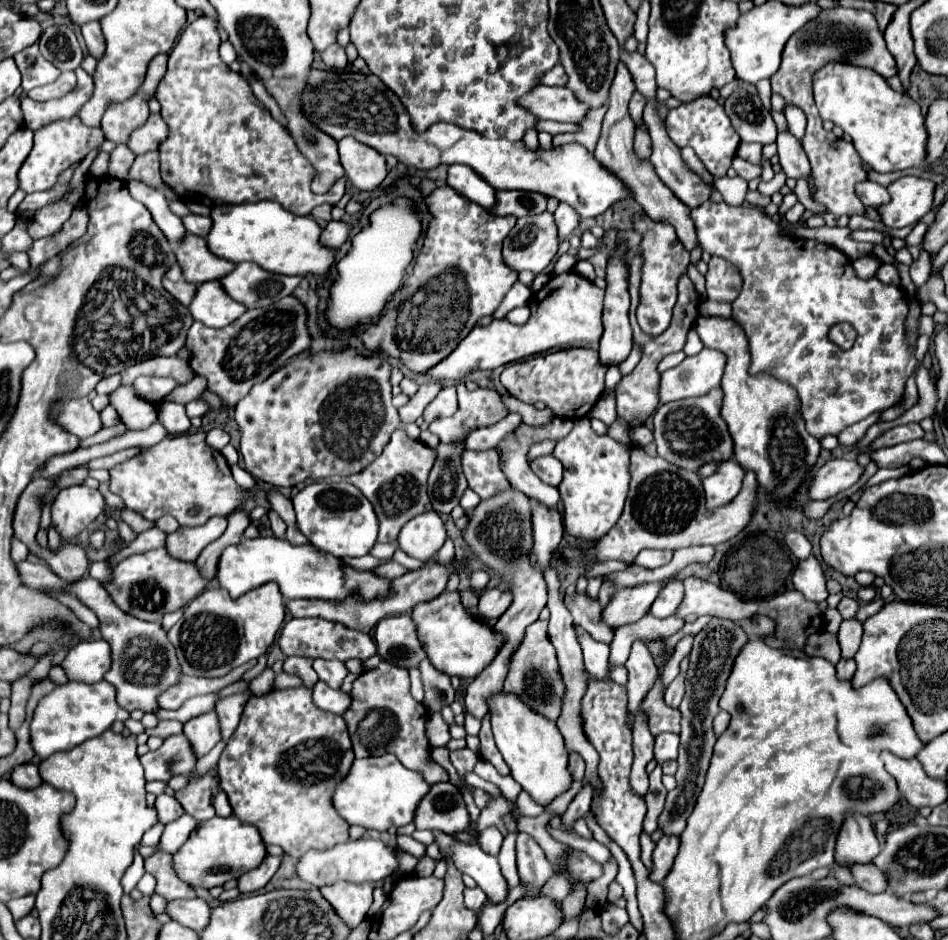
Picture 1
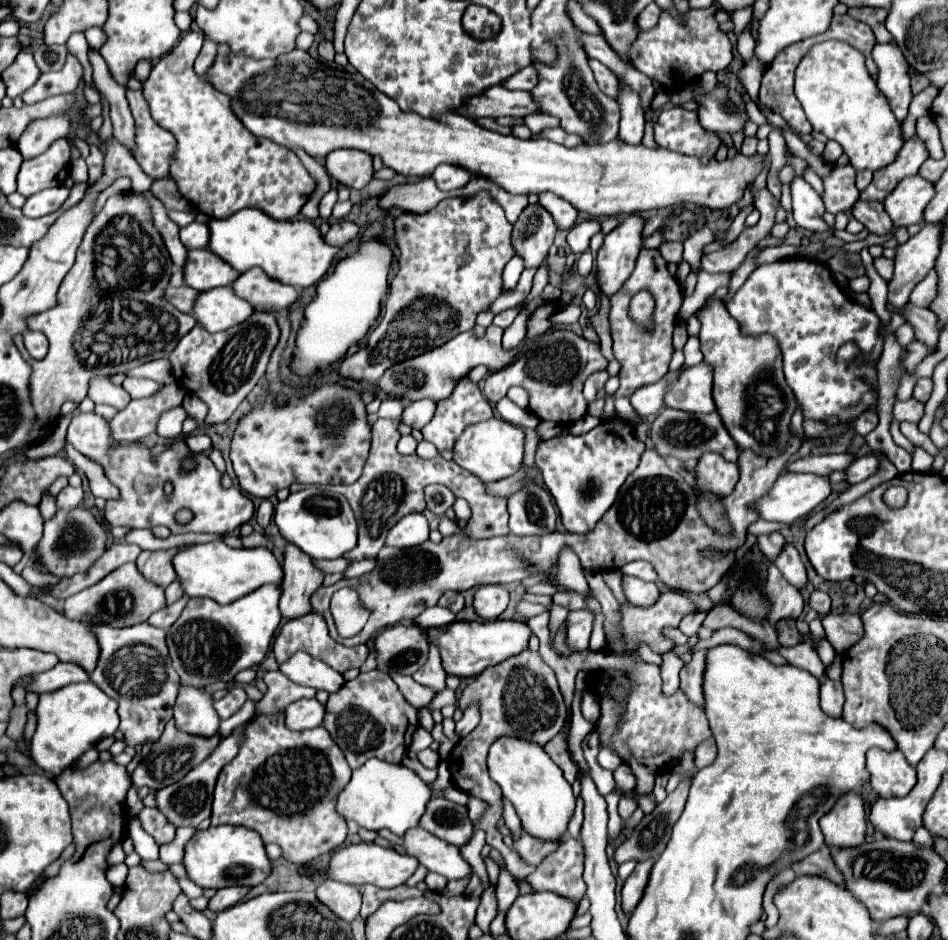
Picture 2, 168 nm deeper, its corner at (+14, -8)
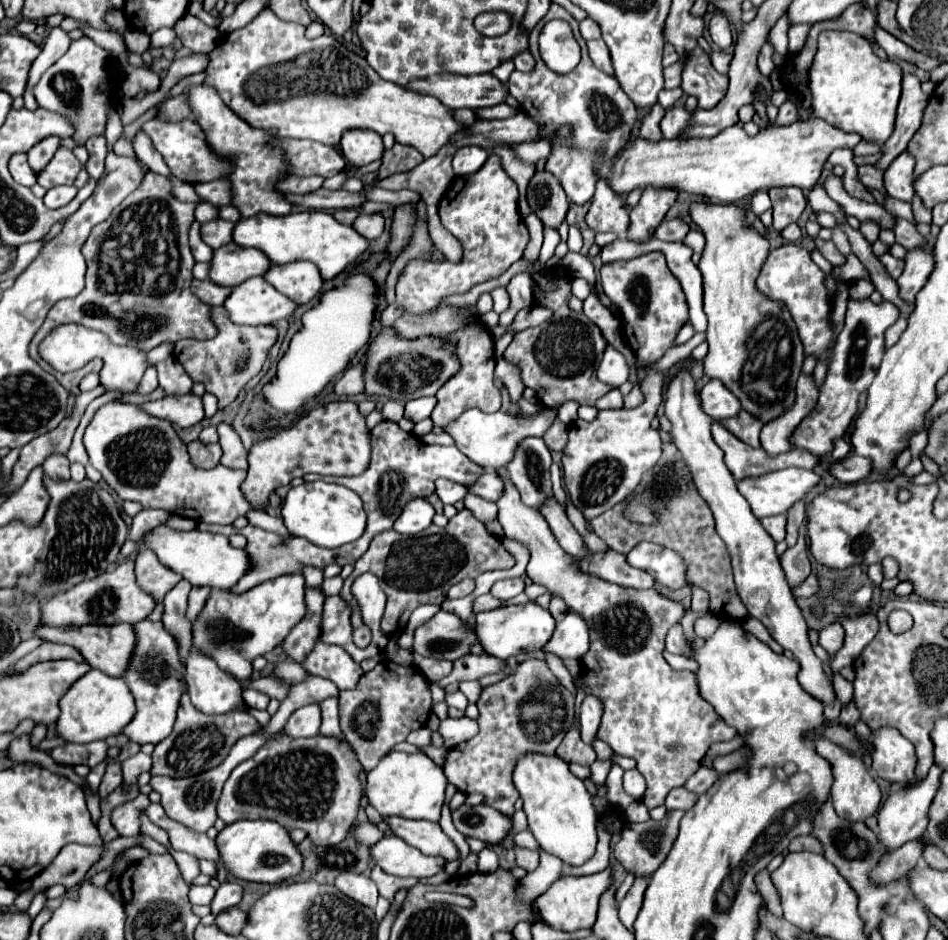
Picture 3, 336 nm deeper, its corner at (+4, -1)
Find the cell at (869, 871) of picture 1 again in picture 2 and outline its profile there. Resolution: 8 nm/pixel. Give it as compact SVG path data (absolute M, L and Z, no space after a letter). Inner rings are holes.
M823 844L817 852L809 854L805 860L799 860L797 864L791 864L793 872L797 876L805 876L805 874L811 874L811 876L825 876L829 880L833 880L835 884L843 886L843 876L841 872L835 868L831 856L829 856L829 848Z

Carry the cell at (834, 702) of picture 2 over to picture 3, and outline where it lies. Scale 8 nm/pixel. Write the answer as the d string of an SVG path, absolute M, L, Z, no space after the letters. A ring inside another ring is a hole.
M851 701L849 705L845 705L845 707L841 709L839 721L841 721L843 725L849 725L849 727L853 727L853 725L859 721L859 711L857 711L857 707L855 707L855 701Z

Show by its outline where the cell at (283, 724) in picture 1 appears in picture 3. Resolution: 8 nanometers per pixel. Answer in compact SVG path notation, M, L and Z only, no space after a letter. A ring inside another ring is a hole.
M279 733L279 737L267 741L251 759L239 763L231 771L217 805L217 815L225 823L235 823L239 819L277 819L287 831L303 829L313 845L333 847L347 837L357 819L357 809L361 803L361 771L363 769L355 757L355 751L347 741L321 733L299 739Z

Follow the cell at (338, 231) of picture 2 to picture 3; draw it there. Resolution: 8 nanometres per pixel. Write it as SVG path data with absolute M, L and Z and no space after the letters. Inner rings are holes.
M361 213L353 227L357 229L359 235L363 235L365 239L377 239L381 233L383 233L383 215L381 213L373 213L373 215L367 215L367 213Z

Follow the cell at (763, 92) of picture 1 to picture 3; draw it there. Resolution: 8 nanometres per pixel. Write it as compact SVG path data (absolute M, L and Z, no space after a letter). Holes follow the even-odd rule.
M759 191L759 193L755 193L755 195L751 197L749 205L751 205L751 211L753 211L755 215L761 215L763 211L767 211L767 209L771 207L771 201L769 201L767 191Z

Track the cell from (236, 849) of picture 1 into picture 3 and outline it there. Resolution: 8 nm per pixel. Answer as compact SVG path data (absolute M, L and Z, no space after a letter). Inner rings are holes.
M235 821L227 825L215 837L219 859L233 877L247 875L245 881L259 883L281 883L299 873L303 859L295 843L289 839L289 833L275 821Z

